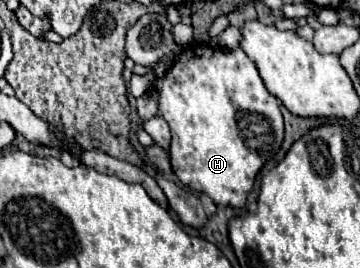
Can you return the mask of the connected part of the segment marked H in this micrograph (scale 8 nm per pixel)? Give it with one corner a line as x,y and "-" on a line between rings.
193,44
181,52
167,76
157,78
151,88
159,92
159,116
167,120
173,140
171,140
171,164
177,178
209,196
219,206
243,208
247,194
253,190
255,176
263,164
277,154
283,142
283,116
279,100
267,92
255,62
241,50
217,50
203,44

